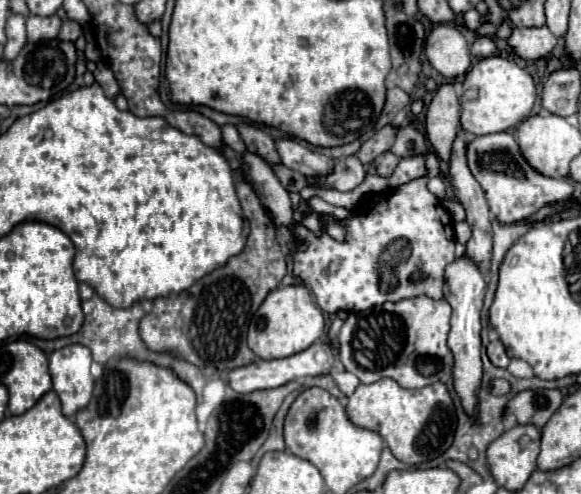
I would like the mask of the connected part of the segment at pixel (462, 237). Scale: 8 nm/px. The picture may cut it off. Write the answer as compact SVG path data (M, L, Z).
M467 221L459 222L454 225L455 240L456 242L466 245L469 238L472 236L471 229Z

